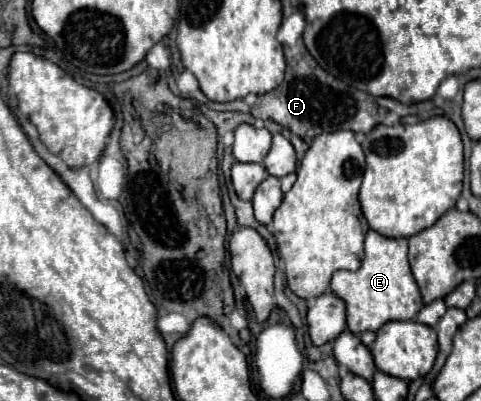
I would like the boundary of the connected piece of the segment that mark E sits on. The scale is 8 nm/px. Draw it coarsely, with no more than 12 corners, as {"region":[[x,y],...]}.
{"region":[[367,232],[361,268],[337,270],[353,334],[413,320],[423,298],[407,240]]}

